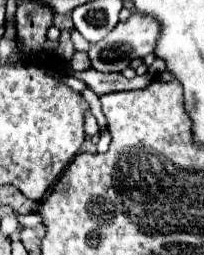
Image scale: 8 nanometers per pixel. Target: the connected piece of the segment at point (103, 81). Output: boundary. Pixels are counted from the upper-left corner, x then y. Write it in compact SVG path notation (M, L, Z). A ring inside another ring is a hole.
M67 67L67 73L85 81L89 89L93 89L99 97L101 95L107 95L107 93L115 93L115 91L129 91L129 89L143 89L149 81L151 81L151 75L145 73L145 75L137 75L135 79L125 79L121 73L101 73L101 71L95 71L95 69L89 69L89 71L73 71Z

